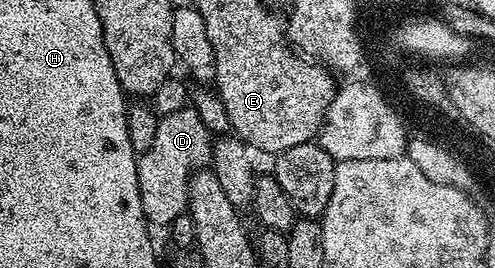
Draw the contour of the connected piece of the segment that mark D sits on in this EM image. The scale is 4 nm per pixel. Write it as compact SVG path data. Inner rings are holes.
M184 105L169 115L160 115L158 133L154 133L154 143L150 145L150 149L139 152L136 161L142 209L153 228L167 228L176 217L187 212L188 182L192 180L195 172L209 166L213 142L212 132L190 105Z

